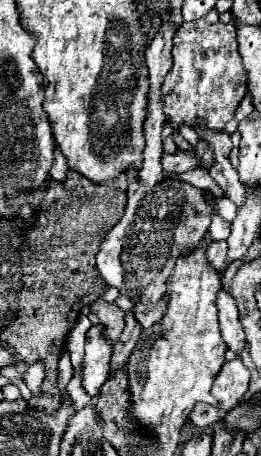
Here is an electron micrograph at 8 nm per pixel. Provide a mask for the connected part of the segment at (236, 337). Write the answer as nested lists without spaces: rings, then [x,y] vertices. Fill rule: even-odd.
[[[224,289],[216,295],[216,307],[218,307],[218,321],[222,329],[222,337],[228,345],[230,351],[240,353],[244,349],[244,331],[238,321],[238,309],[236,309],[236,299],[226,293]]]

